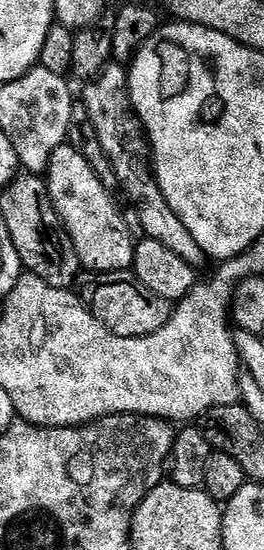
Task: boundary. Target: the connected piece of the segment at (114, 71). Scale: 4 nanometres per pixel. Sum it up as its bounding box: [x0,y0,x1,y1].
[85,61,208,269]

